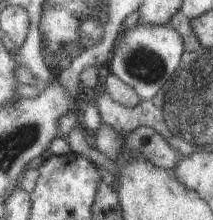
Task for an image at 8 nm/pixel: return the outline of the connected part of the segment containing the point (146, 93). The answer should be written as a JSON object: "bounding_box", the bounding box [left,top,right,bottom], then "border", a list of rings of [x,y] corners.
{"bounding_box":[108,24,185,100],"border":[[[138,24],[124,31],[113,49],[113,59],[108,64],[115,77],[126,83],[140,100],[153,99],[178,70],[185,46],[182,37],[168,24],[152,26]]]}

